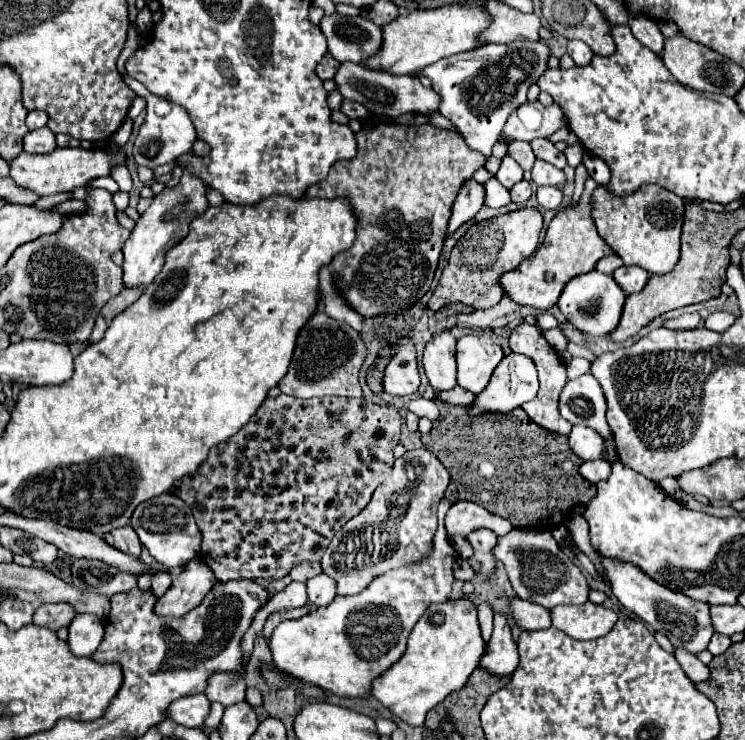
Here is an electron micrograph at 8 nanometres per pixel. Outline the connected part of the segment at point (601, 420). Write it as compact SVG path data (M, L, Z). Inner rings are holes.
M584 373L566 383L560 393L560 415L572 425L588 425L604 439L612 437L606 421L606 399L600 383Z

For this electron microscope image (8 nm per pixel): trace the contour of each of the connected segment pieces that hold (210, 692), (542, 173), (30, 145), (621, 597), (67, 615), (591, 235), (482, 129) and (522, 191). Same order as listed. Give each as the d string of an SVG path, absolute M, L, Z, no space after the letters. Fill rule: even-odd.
M216 673L210 677L206 697L210 703L234 705L246 699L246 683L242 679L234 679L230 673Z
M536 161L532 167L532 181L534 185L552 185L552 187L564 187L566 177L560 169L552 167L546 161Z
M48 127L34 129L24 137L24 151L26 153L44 155L44 153L52 153L54 149L56 149L56 135Z
M600 557L600 559L602 559L602 565L608 573L614 595L630 613L638 615L654 631L664 633L674 647L684 647L690 653L700 653L706 649L706 645L710 643L710 637L716 633L712 629L710 607L706 603L694 601L682 593L676 593L664 585L658 585L654 579L650 579L640 569L636 569L636 565L618 563L618 561L610 561L604 557Z
M46 603L40 605L34 613L34 623L52 631L58 631L60 627L68 627L74 619L76 611L68 603Z
M588 179L580 201L558 211L556 217L550 221L546 237L542 245L536 249L536 253L530 255L526 261L522 261L512 273L508 271L502 275L500 283L512 301L520 305L530 305L538 311L548 311L556 305L560 293L564 291L564 285L572 277L594 271L596 263L602 257L612 255L612 249L596 233L596 227L592 221L592 193L596 191L596 187L598 187L596 181Z
M514 41L510 45L484 45L472 51L444 57L428 65L426 69L418 71L418 75L426 75L432 81L432 89L436 89L436 93L442 97L440 113L458 127L464 141L472 149L490 157L490 149L498 141L498 135L502 133L508 115L526 101L528 87L534 85L540 79L540 75L548 69L548 57L550 45L544 41Z
M520 181L516 183L512 189L510 189L510 195L512 195L512 201L514 203L524 203L530 199L532 195L532 185L528 181Z

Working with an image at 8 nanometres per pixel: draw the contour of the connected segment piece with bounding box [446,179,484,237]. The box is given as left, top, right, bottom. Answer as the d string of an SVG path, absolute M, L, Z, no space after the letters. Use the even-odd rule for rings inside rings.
M474 179L466 181L466 185L462 187L458 199L454 201L446 237L450 237L462 223L470 221L482 209L482 205L484 205L484 187L480 183L476 183Z

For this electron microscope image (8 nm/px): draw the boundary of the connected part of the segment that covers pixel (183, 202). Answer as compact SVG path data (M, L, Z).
M184 173L176 187L168 187L162 193L154 195L150 207L140 215L128 241L122 245L124 287L148 287L154 281L154 277L164 265L166 251L172 249L176 243L180 243L188 235L188 225L198 215L198 209L208 207L206 189L208 187L200 179Z

